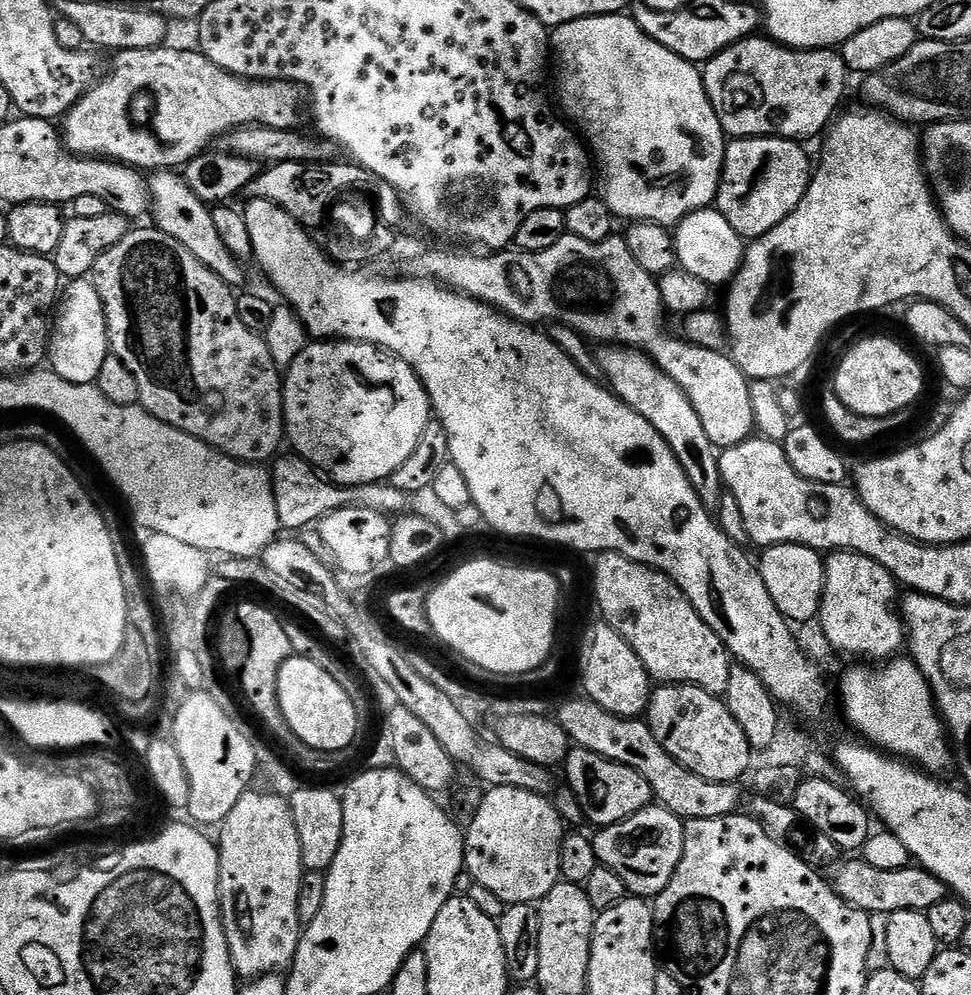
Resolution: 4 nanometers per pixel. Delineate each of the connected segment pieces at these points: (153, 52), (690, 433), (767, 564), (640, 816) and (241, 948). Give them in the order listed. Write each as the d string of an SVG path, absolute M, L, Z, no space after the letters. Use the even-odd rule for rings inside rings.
M161 46L159 48L151 48L150 50L126 50L125 52L118 52L111 57L111 60L112 69L108 72L109 80L101 79L99 82L93 84L89 88L88 93L68 111L67 116L63 117L62 120L64 147L72 155L79 158L103 158L117 164L127 164L130 168L143 170L148 174L155 174L161 170L180 170L183 169L184 165L190 163L195 156L207 153L211 149L208 148L211 144L213 147L219 141L220 137L228 135L235 128L259 126L261 128L273 128L279 132L286 132L295 129L298 125L296 123L300 120L300 96L302 97L302 92L297 85L290 84L287 81L242 80L239 76L232 76L229 72L222 70L218 66L214 66L214 62L210 62L210 58L206 58L203 52L199 50L195 52L182 52Z
M627 346L601 347L595 358L603 378L608 379L607 387L623 404L630 406L630 410L642 414L658 434L662 434L666 446L674 450L674 458L678 458L682 470L686 470L686 478L690 478L690 486L694 486L700 501L710 510L717 508L726 492L720 479L718 449L710 442L694 406L690 406L690 398L686 398L678 382L667 376L648 356Z
M772 544L763 549L758 556L758 567L766 591L774 598L774 606L793 625L815 621L820 615L820 603L824 593L824 561L821 553L801 544ZM796 623L796 624L795 624Z
M653 802L630 818L599 829L591 841L601 865L622 878L629 894L636 898L655 898L670 886L670 878L674 878L674 870L682 862L684 825L685 821L670 809Z
M249 790L242 798L238 798L238 806L230 810L219 829L221 832L218 839L220 915L224 917L224 933L228 939L232 967L240 978L259 978L291 969L302 935L302 925L298 918L298 886L306 869L302 862L298 826L294 826L292 817L292 806L283 795L270 796L256 791Z

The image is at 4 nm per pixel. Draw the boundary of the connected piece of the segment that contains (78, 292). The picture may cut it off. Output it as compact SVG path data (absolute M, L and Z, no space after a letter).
M91 279L68 280L63 285L58 307L54 312L54 323L48 341L47 359L51 371L66 382L95 384L102 370L102 362L110 355L108 327L102 300Z

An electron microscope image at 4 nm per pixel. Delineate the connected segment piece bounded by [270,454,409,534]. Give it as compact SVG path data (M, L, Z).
M295 454L283 456L281 455L271 465L270 475L280 527L287 531L289 528L292 531L289 533L296 534L299 528L308 528L311 524L311 528L319 525L324 517L343 508L360 507L378 511L389 518L396 518L409 507L409 493L398 490L390 482L363 484L357 488L342 488L339 484L333 484L331 480L317 472L308 461L301 460L299 456Z

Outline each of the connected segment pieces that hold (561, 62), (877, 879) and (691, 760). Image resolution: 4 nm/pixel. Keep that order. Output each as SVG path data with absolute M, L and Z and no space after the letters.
M628 14L591 16L590 18L559 24L551 33L550 48L554 53L555 67L556 64L560 67L560 104L564 107L565 113L563 112L563 115L578 129L579 135L586 141L587 147L594 157L594 164L598 169L599 183L600 180L604 183L602 198L610 206L613 217L620 219L621 216L622 219L628 220L627 222L661 224L663 228L671 229L675 225L683 223L688 216L695 212L715 205L716 195L720 189L720 175L724 169L726 133L720 125L720 119L710 102L710 98L706 94L704 78L697 65L691 64L688 60L683 60L681 56L659 44L653 36L647 36Z
M852 858L836 872L834 887L836 893L853 908L869 914L891 914L894 912L927 913L930 906L946 898L944 883L934 878L919 866L902 870L874 870L863 858Z
M693 684L657 687L648 701L646 723L662 750L666 750L674 762L686 766L686 770L698 774L698 778L706 782L737 783L753 767L754 749L727 704L721 697L711 696Z

